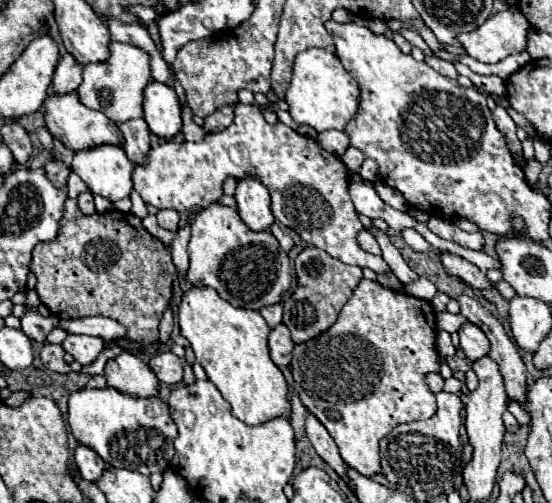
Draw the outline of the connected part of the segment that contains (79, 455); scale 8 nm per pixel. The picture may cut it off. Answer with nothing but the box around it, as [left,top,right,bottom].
[74,446,106,482]

